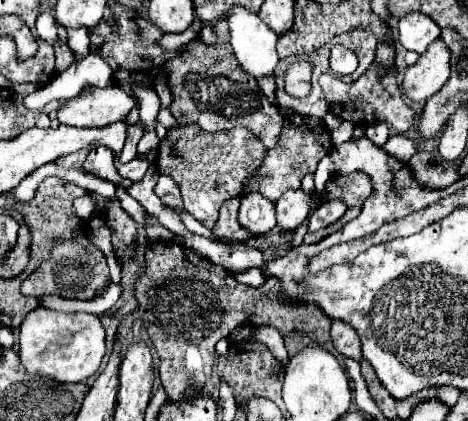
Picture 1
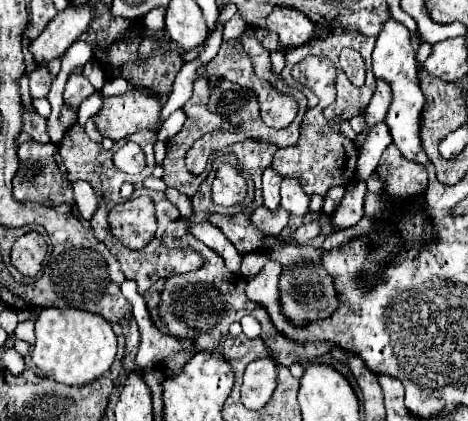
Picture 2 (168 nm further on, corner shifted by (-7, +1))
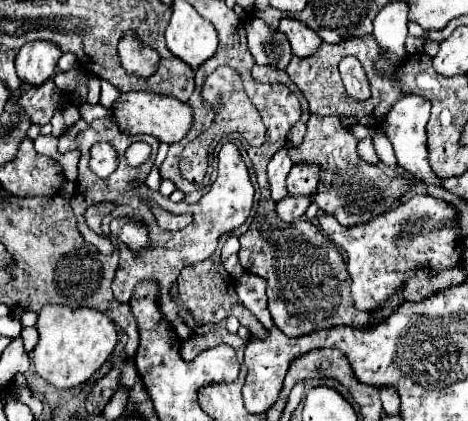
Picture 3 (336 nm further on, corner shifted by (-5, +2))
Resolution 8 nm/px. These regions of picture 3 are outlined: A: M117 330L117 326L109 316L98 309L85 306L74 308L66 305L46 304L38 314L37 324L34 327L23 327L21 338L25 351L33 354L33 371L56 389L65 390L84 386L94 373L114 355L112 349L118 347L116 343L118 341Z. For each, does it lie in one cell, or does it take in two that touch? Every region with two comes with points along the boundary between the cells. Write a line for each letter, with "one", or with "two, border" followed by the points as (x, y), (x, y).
A: two, border (35, 326), (38, 338), (33, 346), (33, 353)

